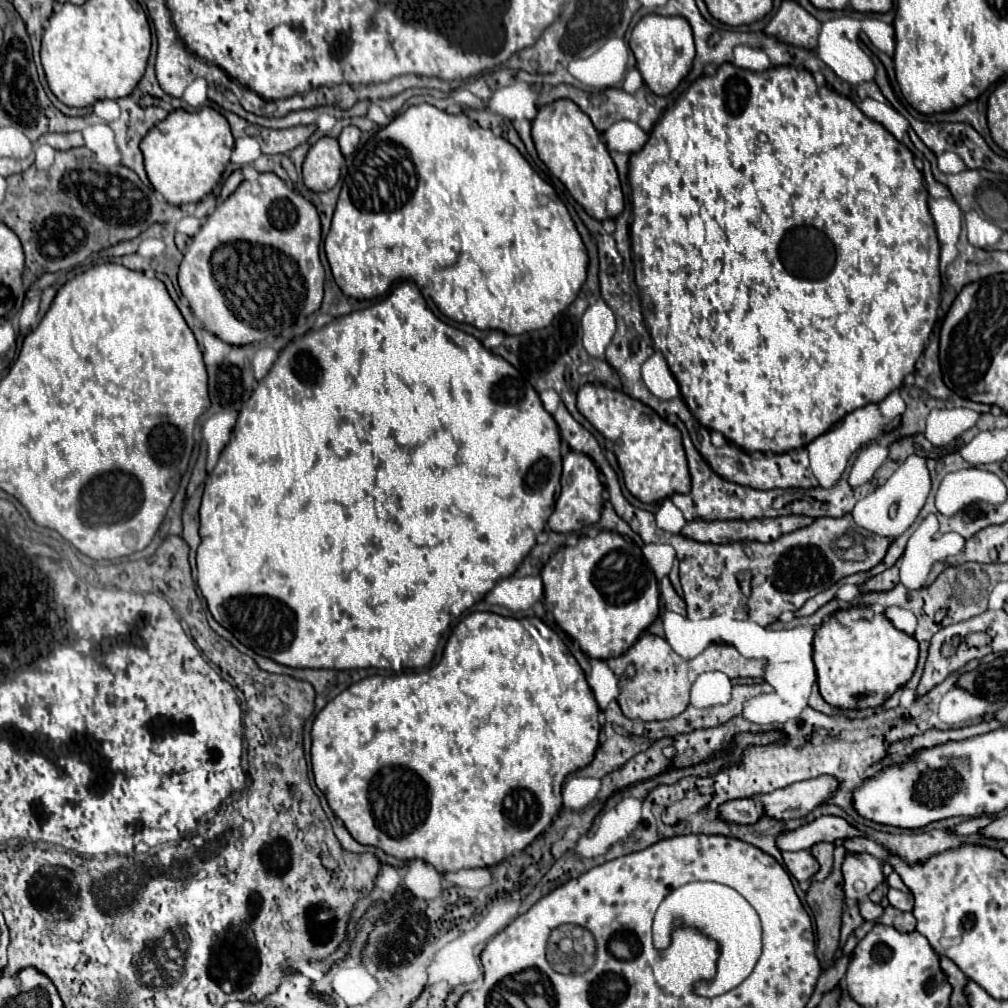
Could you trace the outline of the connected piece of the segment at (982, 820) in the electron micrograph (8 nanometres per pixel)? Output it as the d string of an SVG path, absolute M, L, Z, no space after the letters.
M987 815L970 818L952 827L951 832L954 834L959 834L964 836L970 835L976 833L977 830L979 830L980 828L983 828L984 826L990 824L990 822L994 820L994 818L995 818L994 816L987 816Z

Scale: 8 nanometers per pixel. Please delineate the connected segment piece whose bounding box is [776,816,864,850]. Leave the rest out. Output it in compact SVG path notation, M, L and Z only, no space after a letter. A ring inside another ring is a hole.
M820 816L814 822L808 822L792 832L782 832L776 838L776 846L780 850L808 850L816 842L834 842L848 836L864 836L864 834L838 816Z

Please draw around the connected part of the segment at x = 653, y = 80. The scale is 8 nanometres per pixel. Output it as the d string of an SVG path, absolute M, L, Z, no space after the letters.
M648 14L634 26L630 36L630 48L634 52L636 66L644 82L658 96L670 94L680 84L680 80L692 68L692 60L696 54L692 28L688 26L688 20L680 16L660 16L660 14Z

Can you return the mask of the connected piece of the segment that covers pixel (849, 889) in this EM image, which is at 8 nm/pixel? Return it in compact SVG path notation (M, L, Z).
M848 852L842 862L844 876L844 896L860 900L868 896L878 884L882 884L882 864L870 854L852 854Z

